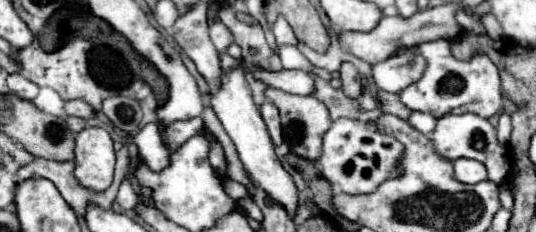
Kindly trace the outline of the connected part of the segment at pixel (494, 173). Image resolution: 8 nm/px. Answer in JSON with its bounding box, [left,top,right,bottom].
[430,113,510,185]

